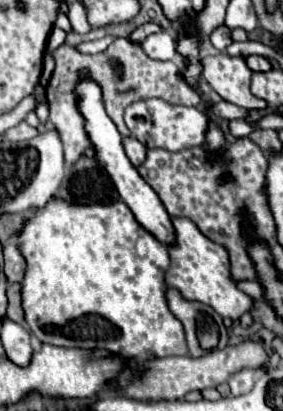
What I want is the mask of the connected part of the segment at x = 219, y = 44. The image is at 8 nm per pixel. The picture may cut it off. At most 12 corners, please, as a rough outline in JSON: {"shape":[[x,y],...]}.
{"shape":[[217,27],[209,39],[215,49],[225,49],[233,43],[231,29]]}

